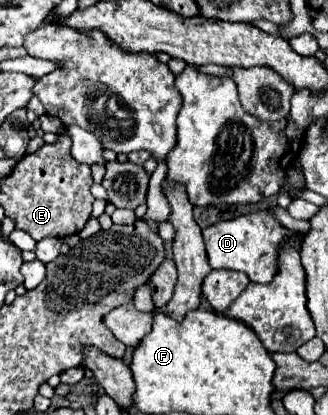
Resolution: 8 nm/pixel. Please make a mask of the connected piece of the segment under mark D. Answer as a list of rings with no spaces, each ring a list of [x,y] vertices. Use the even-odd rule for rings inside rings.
[[[271,210],[243,214],[233,220],[217,222],[203,230],[203,240],[207,246],[209,266],[245,272],[255,284],[269,284],[277,274],[277,256],[281,254],[281,240],[295,236],[293,230],[281,226]]]

